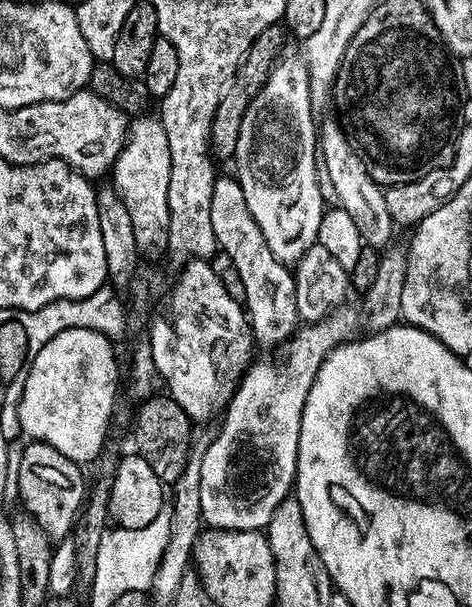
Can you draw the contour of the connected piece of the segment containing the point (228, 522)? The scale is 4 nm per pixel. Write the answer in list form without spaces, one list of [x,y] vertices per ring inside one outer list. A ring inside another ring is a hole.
[[[348,308],[336,309],[322,321],[301,324],[292,338],[279,346],[280,358],[276,357],[273,361],[253,360],[245,370],[223,410],[224,422],[220,425],[220,434],[212,442],[207,442],[202,459],[200,516],[207,528],[230,529],[233,533],[267,530],[274,511],[278,511],[280,504],[290,495],[296,479],[298,439],[306,395],[310,395],[310,387],[329,351],[353,340],[357,336],[356,328],[362,325],[361,314]]]

